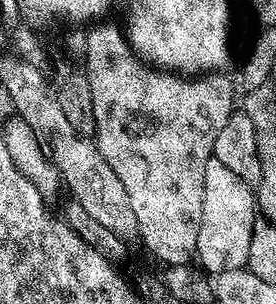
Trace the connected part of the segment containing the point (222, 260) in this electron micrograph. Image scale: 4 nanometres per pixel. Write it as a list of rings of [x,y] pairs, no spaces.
[[[215,157],[206,161],[202,193],[202,225],[198,229],[196,259],[205,272],[217,275],[226,269],[248,266],[252,230],[258,218],[258,199],[253,188],[247,187],[222,161]]]

